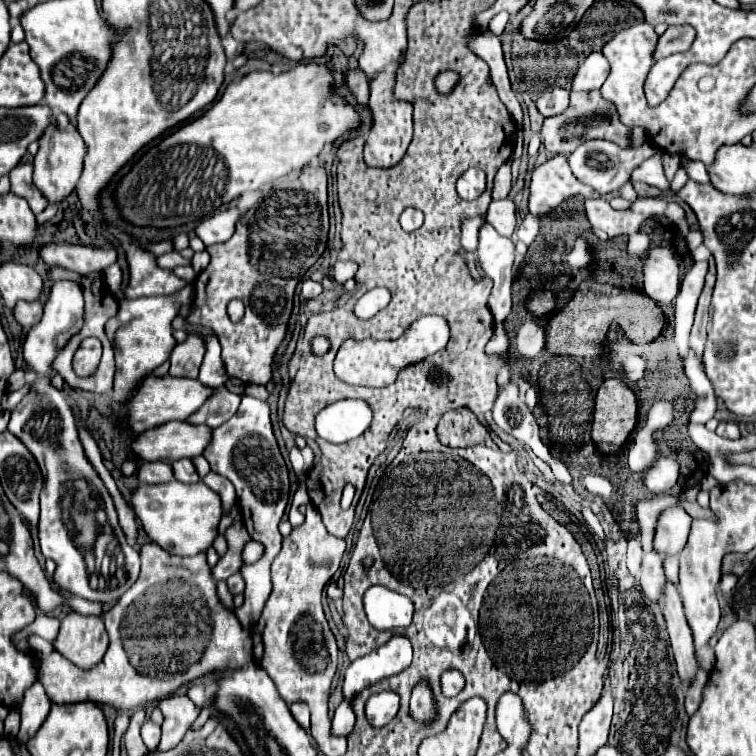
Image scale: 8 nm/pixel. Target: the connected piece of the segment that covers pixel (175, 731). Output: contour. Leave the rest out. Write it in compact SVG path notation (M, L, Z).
M188 697L162 699L158 707L164 715L164 725L162 725L162 739L154 751L168 751L182 741L190 725L196 721L200 709Z

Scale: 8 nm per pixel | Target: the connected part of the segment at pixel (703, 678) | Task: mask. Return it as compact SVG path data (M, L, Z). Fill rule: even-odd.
M698 667L696 677L694 677L692 685L688 685L688 689L686 689L686 699L684 699L684 707L686 707L688 717L692 717L692 715L698 711L698 707L700 707L700 703L702 703L702 691L704 691L706 681L708 681L708 671Z

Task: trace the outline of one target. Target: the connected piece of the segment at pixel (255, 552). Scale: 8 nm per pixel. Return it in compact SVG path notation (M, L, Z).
M248 541L248 545L244 547L244 561L246 563L256 563L264 553L264 549L262 549L264 545L262 543L258 543L258 541Z

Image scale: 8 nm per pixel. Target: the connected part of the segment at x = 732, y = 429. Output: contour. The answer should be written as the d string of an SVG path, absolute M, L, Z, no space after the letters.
M722 421L718 427L716 427L716 433L720 437L726 437L726 439L740 439L742 433L740 433L740 427L736 421Z

